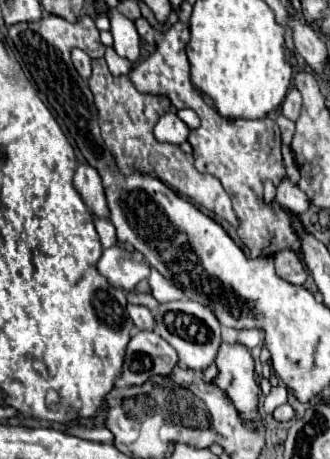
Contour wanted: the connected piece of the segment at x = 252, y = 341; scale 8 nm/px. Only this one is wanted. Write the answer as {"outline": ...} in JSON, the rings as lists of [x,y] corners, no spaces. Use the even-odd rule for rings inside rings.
{"outline":[[[240,330],[238,332],[238,338],[236,338],[236,342],[238,344],[244,344],[246,348],[256,348],[256,346],[260,346],[262,344],[262,340],[264,340],[264,336],[262,336],[262,332],[260,330]]]}

